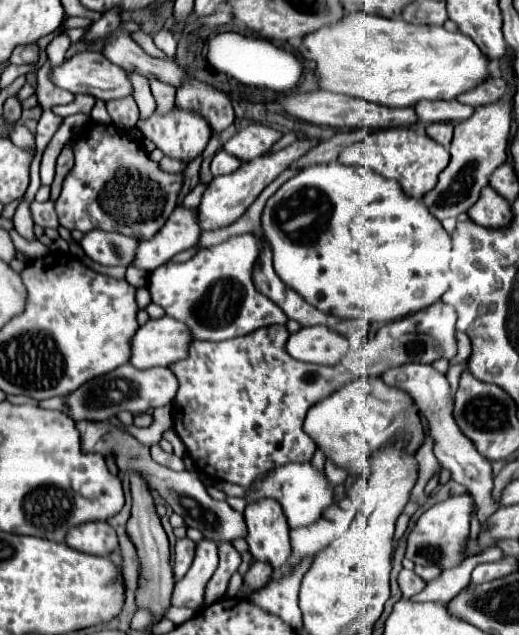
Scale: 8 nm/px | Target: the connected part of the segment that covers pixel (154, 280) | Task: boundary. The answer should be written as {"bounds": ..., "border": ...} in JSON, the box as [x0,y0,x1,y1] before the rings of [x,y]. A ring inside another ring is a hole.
{"bounds":[147,234,285,340],"border":[[[241,234],[223,244],[199,250],[187,262],[167,262],[149,274],[147,290],[151,294],[151,302],[159,304],[167,316],[187,324],[195,340],[229,340],[263,326],[285,324],[285,312],[253,286],[251,270],[259,256],[257,250],[257,236]]]}

